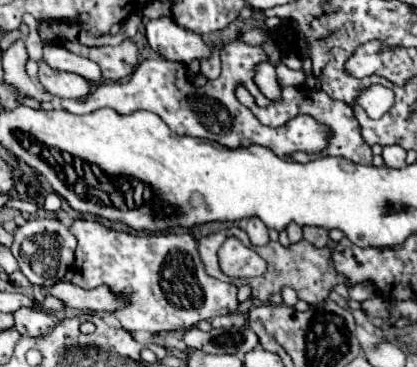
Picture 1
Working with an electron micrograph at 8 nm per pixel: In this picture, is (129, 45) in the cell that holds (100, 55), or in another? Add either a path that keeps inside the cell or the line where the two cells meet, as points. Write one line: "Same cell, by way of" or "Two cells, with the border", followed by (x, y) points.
Same cell, by way of (108, 50)

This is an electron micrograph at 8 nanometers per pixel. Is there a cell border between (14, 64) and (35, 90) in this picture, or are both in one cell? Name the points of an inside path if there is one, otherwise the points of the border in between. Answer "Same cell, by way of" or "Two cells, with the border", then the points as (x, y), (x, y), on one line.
Same cell, by way of (20, 80)

